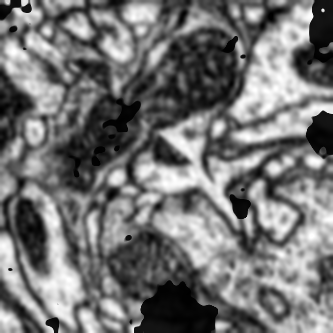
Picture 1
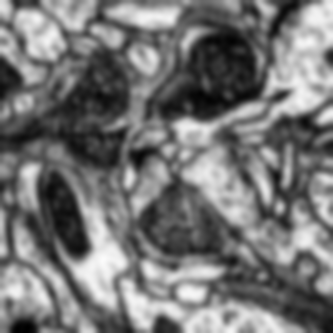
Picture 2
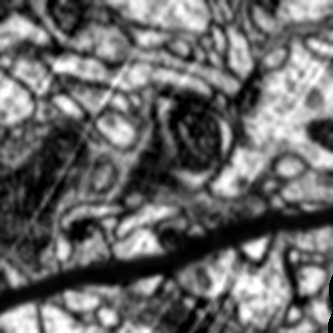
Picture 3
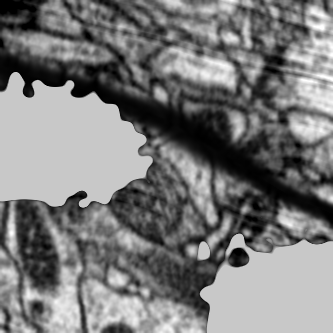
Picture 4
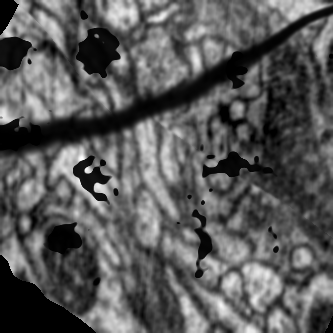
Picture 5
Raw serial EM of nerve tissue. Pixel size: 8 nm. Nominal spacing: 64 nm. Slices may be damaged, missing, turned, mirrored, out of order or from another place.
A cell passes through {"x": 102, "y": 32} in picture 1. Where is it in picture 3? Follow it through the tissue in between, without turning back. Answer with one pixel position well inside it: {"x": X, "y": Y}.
{"x": 115, "y": 127}

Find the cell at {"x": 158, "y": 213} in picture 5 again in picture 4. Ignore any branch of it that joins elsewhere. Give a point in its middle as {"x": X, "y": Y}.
{"x": 104, "y": 22}

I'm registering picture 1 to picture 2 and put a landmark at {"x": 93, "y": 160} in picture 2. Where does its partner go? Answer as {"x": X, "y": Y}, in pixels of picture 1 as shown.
{"x": 67, "y": 195}

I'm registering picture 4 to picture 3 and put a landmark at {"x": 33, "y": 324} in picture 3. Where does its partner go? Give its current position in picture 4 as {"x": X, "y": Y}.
{"x": 70, "y": 298}

